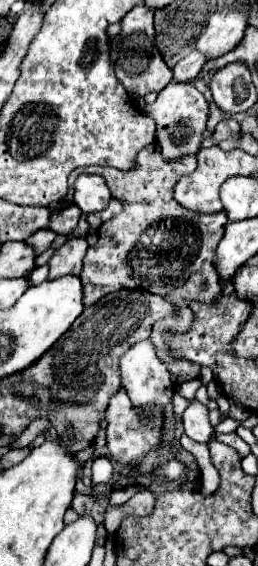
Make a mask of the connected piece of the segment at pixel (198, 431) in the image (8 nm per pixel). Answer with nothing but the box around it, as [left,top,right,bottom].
[184,401,212,443]

